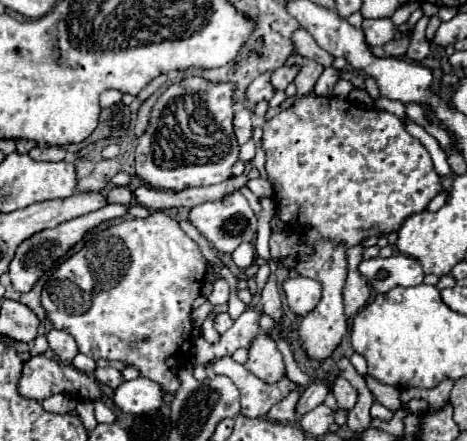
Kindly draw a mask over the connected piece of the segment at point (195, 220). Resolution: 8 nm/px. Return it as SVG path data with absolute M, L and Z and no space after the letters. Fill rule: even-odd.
M238 190L226 194L222 200L194 206L188 214L188 220L222 254L232 254L242 242L252 242L256 238L256 214L250 210L248 200Z

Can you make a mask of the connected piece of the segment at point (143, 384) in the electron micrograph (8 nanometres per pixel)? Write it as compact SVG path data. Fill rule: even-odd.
M146 378L122 382L114 390L114 404L124 414L142 414L158 410L162 406L162 390L158 388L158 384Z

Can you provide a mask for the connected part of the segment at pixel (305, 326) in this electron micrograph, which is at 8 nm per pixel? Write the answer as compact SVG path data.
M298 94L294 104L282 110L270 122L264 122L264 152L266 174L274 186L274 202L278 218L296 232L304 244L314 248L312 254L302 254L296 264L296 272L306 278L314 278L322 284L322 298L318 306L300 324L300 342L310 358L324 360L340 344L348 330L348 320L342 308L342 288L347 277L346 250L372 234L390 234L398 230L398 224L414 212L426 210L428 202L442 190L440 176L434 170L428 150L412 138L398 116L368 110L352 104L350 100L334 96Z

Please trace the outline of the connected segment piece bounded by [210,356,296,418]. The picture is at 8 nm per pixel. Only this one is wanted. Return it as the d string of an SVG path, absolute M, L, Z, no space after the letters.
M222 356L210 364L214 374L228 376L242 394L242 410L246 418L264 418L268 410L288 396L296 388L294 382L290 382L286 376L274 384L266 384L258 380L256 376L248 376L246 366L232 364L232 356Z

